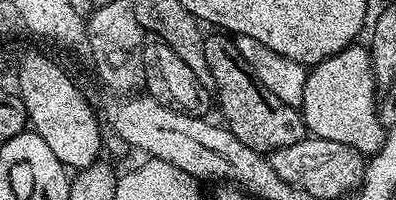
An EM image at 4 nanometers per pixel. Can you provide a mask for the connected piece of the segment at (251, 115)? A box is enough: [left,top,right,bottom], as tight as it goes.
[204,34,308,153]

